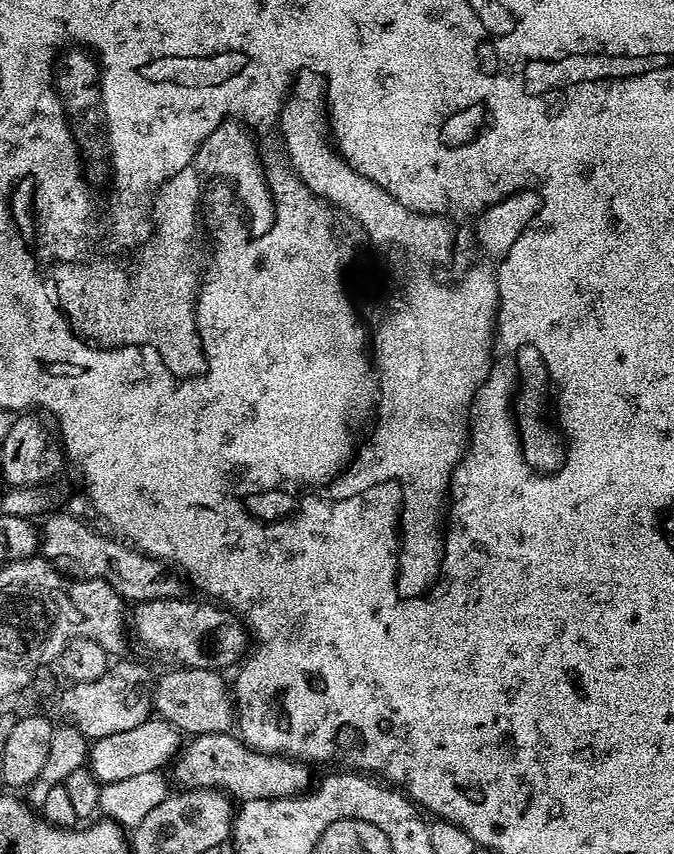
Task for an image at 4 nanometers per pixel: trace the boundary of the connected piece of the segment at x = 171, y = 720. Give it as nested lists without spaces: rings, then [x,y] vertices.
[[[173,667],[173,672],[156,678],[152,689],[153,711],[168,724],[175,726],[181,733],[189,737],[210,734],[211,732],[228,732],[234,724],[234,704],[230,699],[230,688],[220,677],[221,673],[214,668],[181,668]]]

